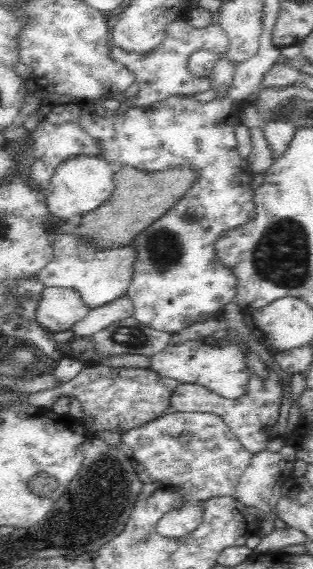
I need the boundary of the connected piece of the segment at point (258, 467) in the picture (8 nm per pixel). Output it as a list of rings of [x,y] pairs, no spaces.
[[[285,446],[281,452],[273,453],[268,449],[262,449],[260,453],[252,453],[250,465],[245,470],[245,473],[240,476],[236,484],[236,493],[234,498],[248,510],[254,510],[261,519],[275,519],[275,510],[280,502],[280,486],[279,477],[282,471],[292,471],[292,461],[294,452],[290,446]]]

